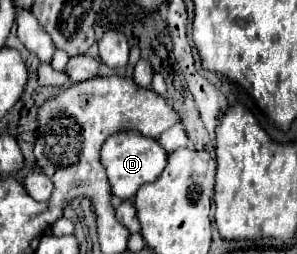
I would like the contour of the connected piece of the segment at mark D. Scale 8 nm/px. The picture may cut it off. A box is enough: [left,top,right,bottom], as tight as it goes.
[102,131,168,201]

